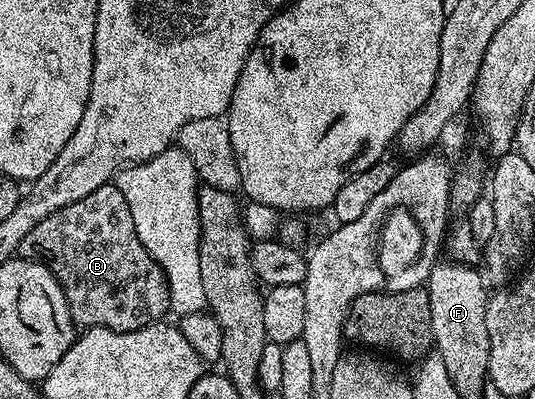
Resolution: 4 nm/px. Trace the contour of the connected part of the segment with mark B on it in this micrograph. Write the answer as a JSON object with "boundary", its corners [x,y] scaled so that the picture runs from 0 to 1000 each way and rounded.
{"boundary":[[[219,459],[172,476],[164,496],[90,536],[75,566],[45,586],[32,639],[69,652],[108,702],[131,769],[131,794],[148,825],[207,822],[245,832],[305,799],[318,782],[310,677],[277,637],[254,586],[247,526],[232,506]]]}

